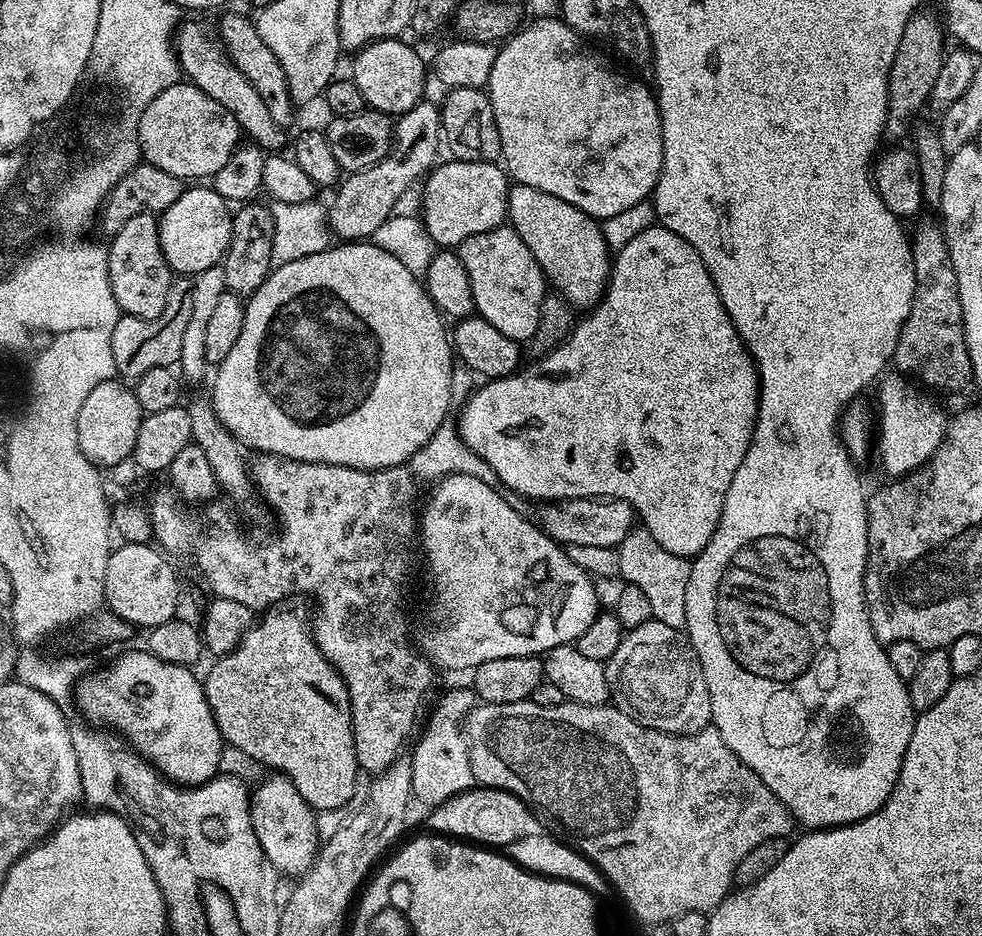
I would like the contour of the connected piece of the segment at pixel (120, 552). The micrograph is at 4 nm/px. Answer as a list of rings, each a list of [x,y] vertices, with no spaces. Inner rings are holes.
[[[121,543],[120,548],[113,547],[106,562],[104,579],[104,604],[107,611],[118,614],[120,618],[133,624],[137,629],[147,630],[162,626],[162,622],[177,619],[176,607],[180,604],[180,580],[176,577],[176,568],[171,559],[159,547],[149,544]]]

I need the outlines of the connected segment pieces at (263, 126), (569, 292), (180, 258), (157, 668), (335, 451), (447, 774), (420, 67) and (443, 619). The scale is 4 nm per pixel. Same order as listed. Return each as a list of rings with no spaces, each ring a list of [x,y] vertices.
[[[185,19],[174,33],[176,59],[180,61],[180,71],[186,77],[187,83],[198,86],[198,90],[202,90],[202,94],[210,94],[210,98],[214,98],[214,102],[226,106],[226,110],[230,110],[230,114],[234,114],[241,133],[263,148],[265,153],[279,153],[283,149],[280,147],[284,144],[286,132],[285,129],[278,126],[278,122],[274,122],[262,94],[258,94],[258,90],[254,90],[254,86],[250,86],[250,78],[246,78],[246,74],[242,74],[242,70],[238,70],[238,66],[234,66],[228,52],[220,43],[217,29],[213,25],[211,28],[204,21],[207,19],[188,19]]]
[[[513,183],[508,190],[507,223],[530,246],[530,254],[544,272],[544,279],[552,284],[573,309],[591,309],[605,294],[614,263],[601,221],[578,210],[554,194],[534,190],[534,186]]]
[[[188,186],[176,202],[159,213],[160,245],[166,262],[184,278],[194,278],[202,270],[220,264],[228,253],[233,209],[211,186]]]
[[[146,650],[140,652],[124,652],[109,668],[104,668],[96,674],[89,673],[74,690],[74,704],[80,707],[80,712],[85,721],[92,726],[103,726],[105,729],[111,730],[113,733],[119,734],[132,745],[135,751],[139,752],[143,759],[163,774],[164,777],[171,780],[173,784],[181,786],[195,786],[205,784],[207,780],[212,779],[221,771],[220,755],[226,751],[224,737],[221,736],[218,726],[214,722],[214,714],[210,710],[210,706],[206,702],[206,694],[204,686],[199,675],[195,676],[192,668],[183,668],[182,666],[174,666],[170,662],[162,662],[162,658],[154,658],[154,654],[150,654]]]
[[[340,242],[335,246],[330,246],[324,252],[318,254],[310,254],[306,258],[298,258],[294,262],[286,262],[279,266],[273,267],[268,273],[268,277],[262,282],[262,286],[258,286],[258,290],[247,297],[244,305],[244,317],[242,318],[242,334],[238,334],[238,342],[234,342],[230,354],[226,354],[226,358],[215,369],[216,381],[212,384],[212,392],[210,391],[210,399],[214,410],[218,414],[220,421],[226,426],[226,430],[230,430],[230,434],[240,441],[245,449],[257,448],[255,451],[260,454],[271,454],[273,456],[282,456],[285,460],[301,460],[302,462],[310,462],[311,464],[333,464],[334,466],[350,466],[358,470],[378,470],[379,468],[398,468],[409,463],[412,455],[425,446],[430,441],[442,424],[449,419],[448,407],[454,404],[451,394],[451,374],[454,367],[454,349],[450,339],[449,329],[446,327],[445,317],[434,306],[434,302],[428,296],[428,291],[424,289],[423,283],[415,276],[410,274],[410,270],[406,270],[406,266],[402,266],[402,262],[398,262],[398,258],[394,258],[394,254],[386,254],[386,250],[382,250],[376,244],[371,242]]]
[[[471,685],[458,686],[450,689],[438,702],[438,706],[429,713],[427,717],[428,724],[422,735],[417,739],[418,744],[413,745],[413,754],[410,754],[412,762],[412,793],[415,801],[419,804],[426,805],[426,808],[433,808],[444,803],[446,799],[450,799],[455,794],[459,794],[475,787],[476,779],[470,765],[469,746],[467,736],[463,731],[465,718],[476,707],[478,697],[476,690]]]
[[[393,38],[391,40],[375,40],[373,44],[368,44],[361,48],[359,52],[351,57],[352,72],[350,78],[362,90],[362,98],[369,109],[377,112],[386,112],[395,118],[410,110],[414,105],[425,99],[424,92],[424,72],[426,76],[426,60],[423,60],[414,49],[408,44],[403,44],[403,39]]]
[[[450,473],[435,485],[428,505],[422,508],[422,556],[428,559],[428,572],[432,575],[432,609],[428,612],[428,625],[424,633],[418,636],[418,644],[425,656],[432,661],[437,669],[449,668],[452,672],[475,670],[482,662],[490,662],[494,658],[518,658],[519,656],[540,656],[547,654],[552,648],[563,644],[571,644],[596,621],[602,605],[596,597],[593,577],[584,572],[582,566],[572,562],[565,549],[557,544],[539,523],[527,520],[510,501],[499,496],[497,489],[481,478],[471,477],[470,474]]]

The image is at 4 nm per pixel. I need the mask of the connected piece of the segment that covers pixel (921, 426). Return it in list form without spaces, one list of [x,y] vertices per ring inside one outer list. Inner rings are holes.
[[[885,375],[879,381],[875,392],[875,455],[880,455],[880,468],[888,478],[906,476],[918,470],[938,450],[938,446],[944,440],[944,431],[948,429],[949,417],[944,416],[943,410],[927,396],[927,391],[921,390],[911,379],[903,375]]]

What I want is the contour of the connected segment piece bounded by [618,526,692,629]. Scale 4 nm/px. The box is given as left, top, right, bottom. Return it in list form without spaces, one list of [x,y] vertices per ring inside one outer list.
[[[633,527],[618,549],[620,553],[620,576],[634,586],[638,586],[646,594],[653,610],[653,617],[666,626],[683,629],[686,622],[686,582],[690,582],[691,563],[678,554],[670,554],[670,550],[658,546],[658,542],[647,528]]]

